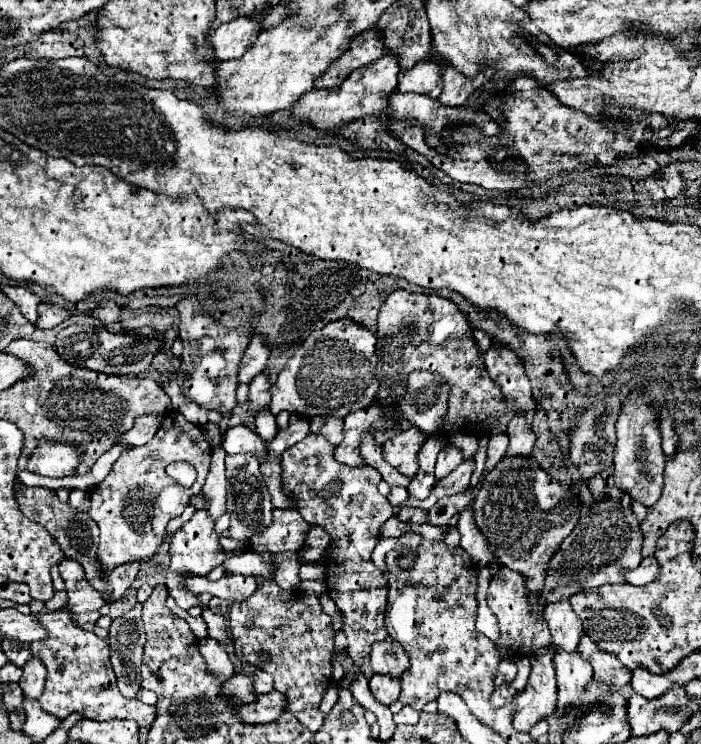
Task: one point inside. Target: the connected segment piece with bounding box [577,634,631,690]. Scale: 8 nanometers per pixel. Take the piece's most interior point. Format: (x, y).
(608, 670)

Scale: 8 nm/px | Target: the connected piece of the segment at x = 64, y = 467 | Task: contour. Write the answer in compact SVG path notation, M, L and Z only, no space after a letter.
M39 440L37 448L33 450L27 462L27 470L41 476L65 478L73 476L81 462L83 462L83 450L77 444Z

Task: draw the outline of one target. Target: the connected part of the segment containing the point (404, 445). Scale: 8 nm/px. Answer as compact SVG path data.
M407 430L388 439L382 446L383 456L389 464L407 476L415 476L419 470L417 452L425 444L427 436L421 430Z

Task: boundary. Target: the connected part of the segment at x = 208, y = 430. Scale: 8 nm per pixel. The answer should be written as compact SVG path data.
M207 422L207 424L203 426L203 434L205 434L205 440L211 444L213 450L221 446L221 432L219 432L219 426L217 426L217 424Z

